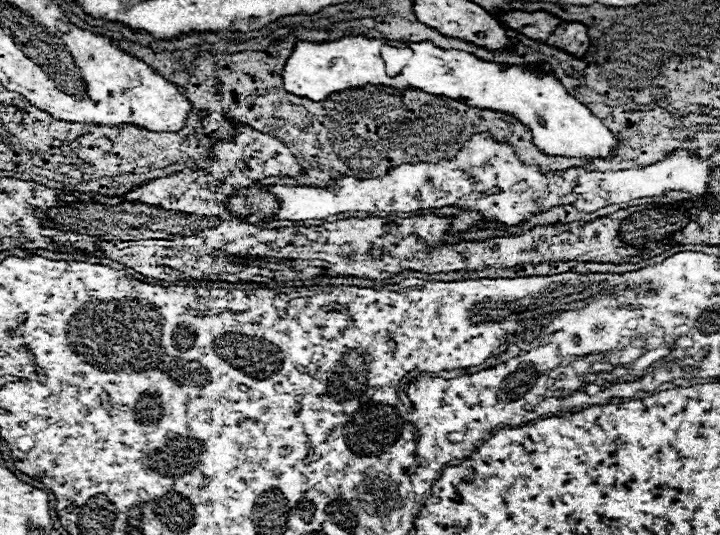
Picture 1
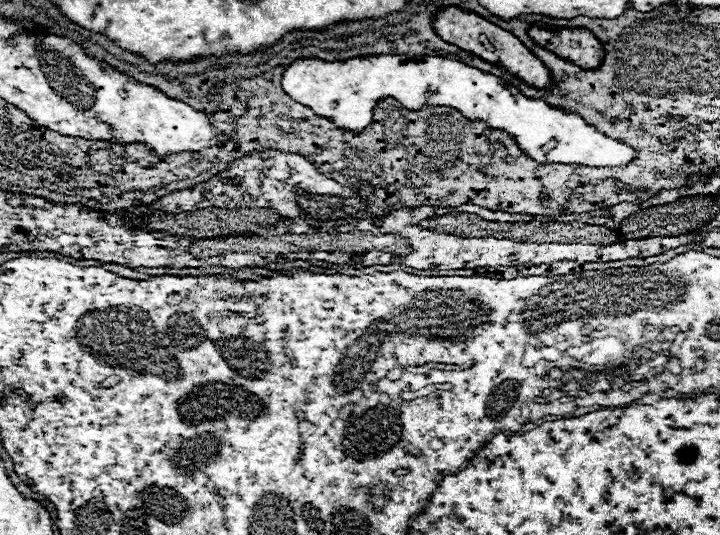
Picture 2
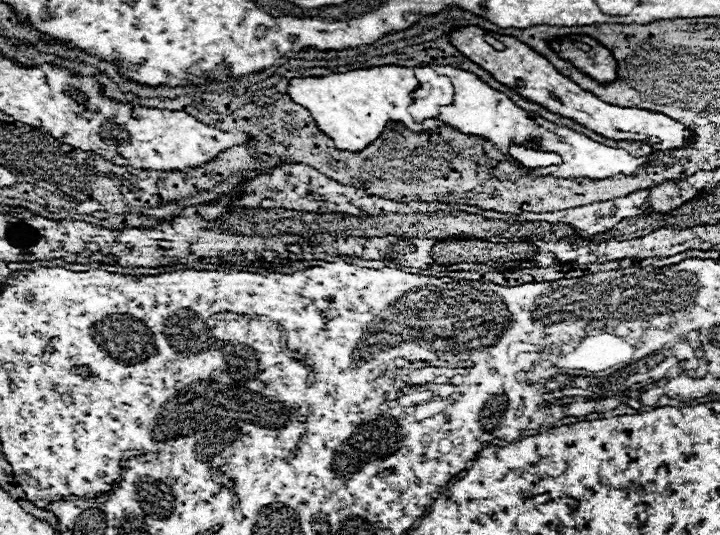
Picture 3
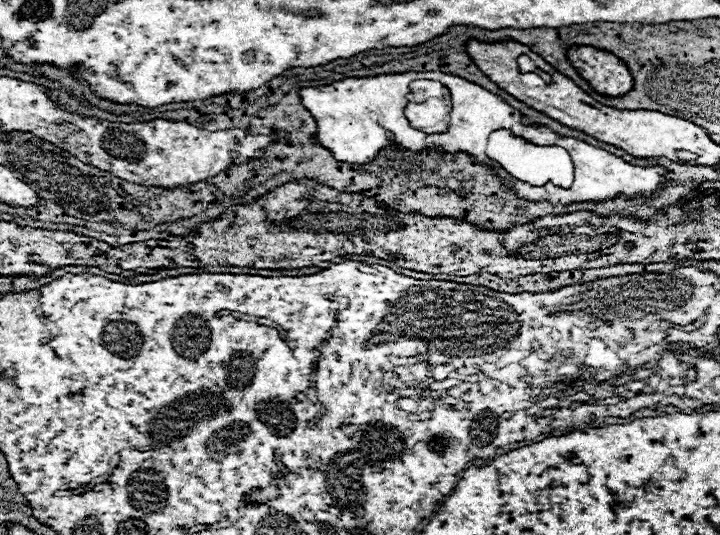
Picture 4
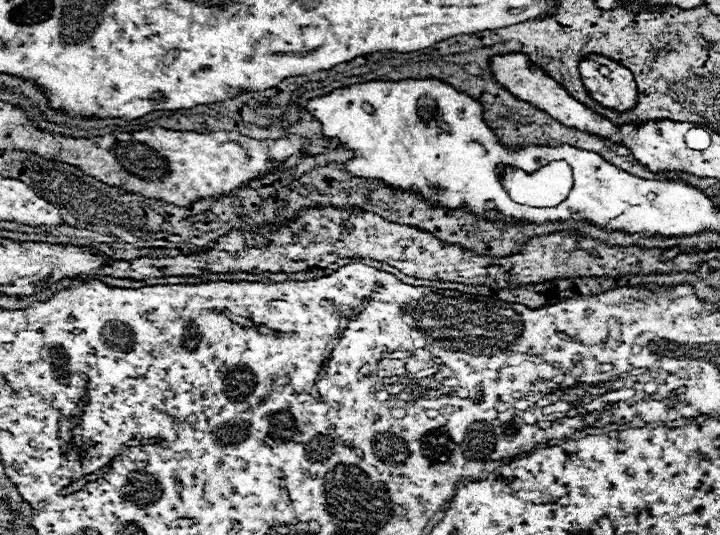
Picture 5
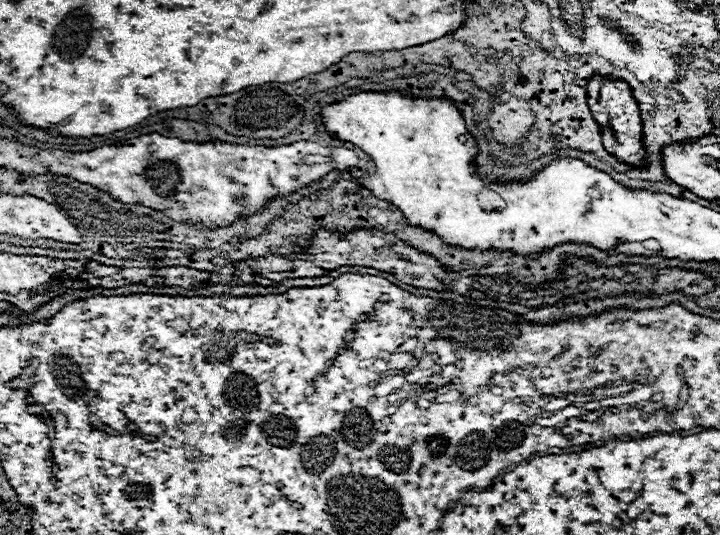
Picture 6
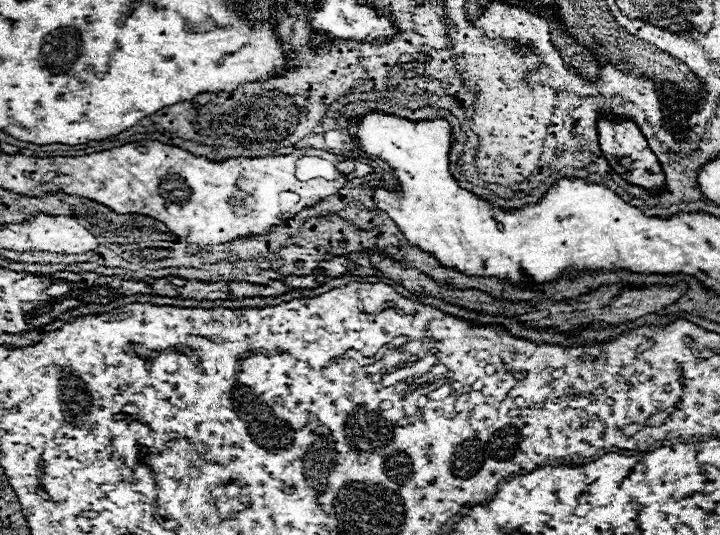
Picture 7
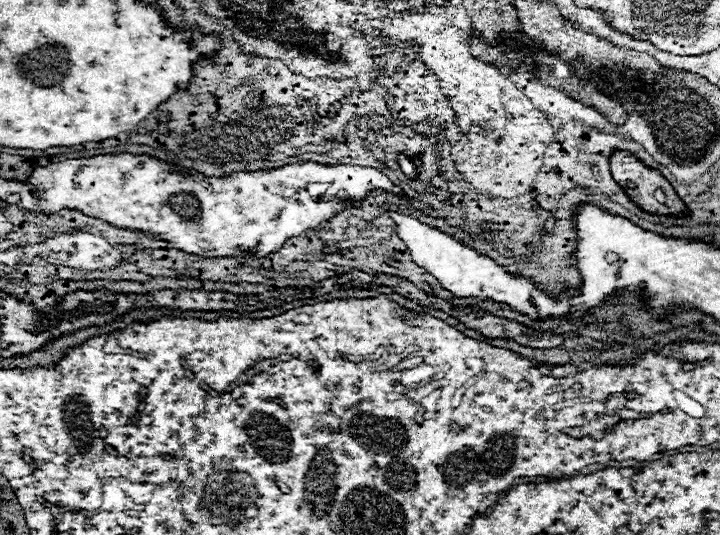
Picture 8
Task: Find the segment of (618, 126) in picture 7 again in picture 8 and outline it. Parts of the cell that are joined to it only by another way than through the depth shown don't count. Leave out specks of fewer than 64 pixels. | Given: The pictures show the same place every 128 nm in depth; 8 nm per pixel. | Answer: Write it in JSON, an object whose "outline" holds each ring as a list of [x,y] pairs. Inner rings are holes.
{"outline":[[[614,150],[610,154],[610,172],[612,178],[618,182],[618,186],[622,186],[622,190],[646,212],[650,214],[662,214],[662,216],[670,216],[670,214],[678,214],[678,212],[686,212],[686,206],[682,204],[682,200],[676,196],[674,188],[670,186],[670,182],[654,168],[646,166],[640,158],[636,158],[634,154],[626,152],[626,150]]]}

